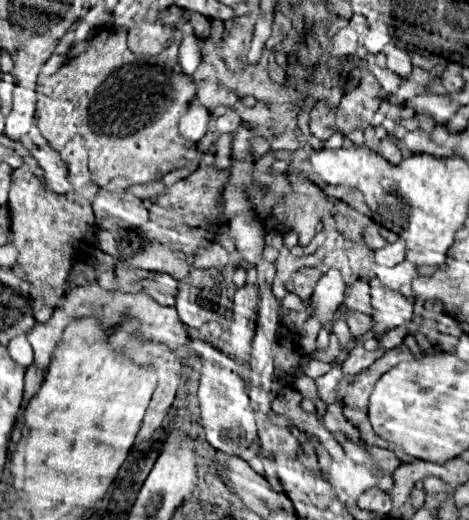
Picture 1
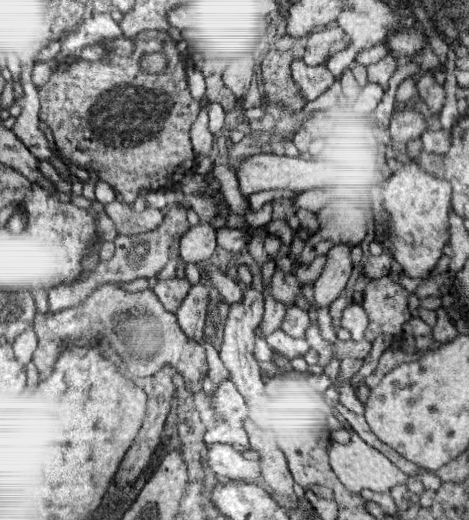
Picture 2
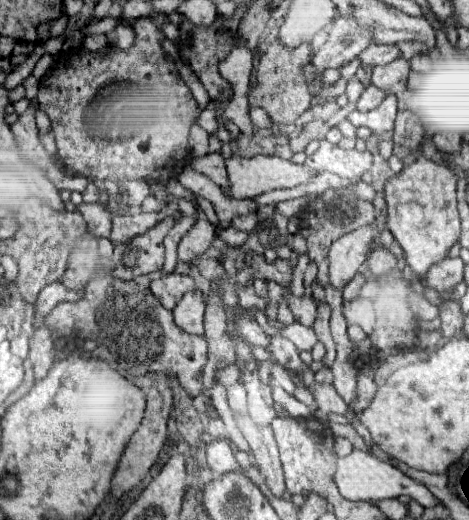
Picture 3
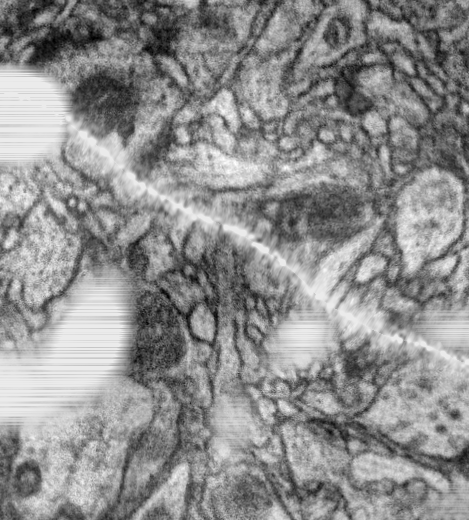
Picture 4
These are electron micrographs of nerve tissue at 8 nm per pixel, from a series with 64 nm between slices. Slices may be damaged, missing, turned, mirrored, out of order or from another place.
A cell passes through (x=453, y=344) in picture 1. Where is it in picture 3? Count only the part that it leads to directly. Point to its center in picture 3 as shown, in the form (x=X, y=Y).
(x=451, y=313)

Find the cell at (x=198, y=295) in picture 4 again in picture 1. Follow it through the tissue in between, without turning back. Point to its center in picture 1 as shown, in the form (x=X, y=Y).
(x=161, y=288)

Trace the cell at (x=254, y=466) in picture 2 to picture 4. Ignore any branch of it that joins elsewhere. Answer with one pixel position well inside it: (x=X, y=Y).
(x=219, y=448)

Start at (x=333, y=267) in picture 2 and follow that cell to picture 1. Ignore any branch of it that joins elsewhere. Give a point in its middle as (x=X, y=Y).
(x=328, y=299)

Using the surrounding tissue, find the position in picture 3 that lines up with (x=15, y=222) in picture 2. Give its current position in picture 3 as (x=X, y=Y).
(x=9, y=226)

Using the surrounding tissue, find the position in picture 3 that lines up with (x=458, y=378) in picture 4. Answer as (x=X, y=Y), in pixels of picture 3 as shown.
(x=456, y=387)

